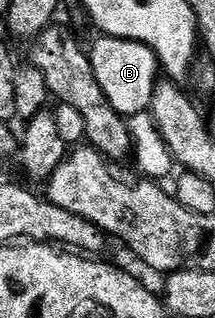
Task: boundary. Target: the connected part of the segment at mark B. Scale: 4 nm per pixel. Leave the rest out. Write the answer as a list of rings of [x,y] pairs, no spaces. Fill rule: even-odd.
[[[102,35],[101,40],[91,44],[89,61],[93,63],[95,78],[107,94],[107,102],[119,115],[130,118],[140,112],[149,112],[153,106],[153,95],[159,83],[159,61],[157,55],[145,44]]]

